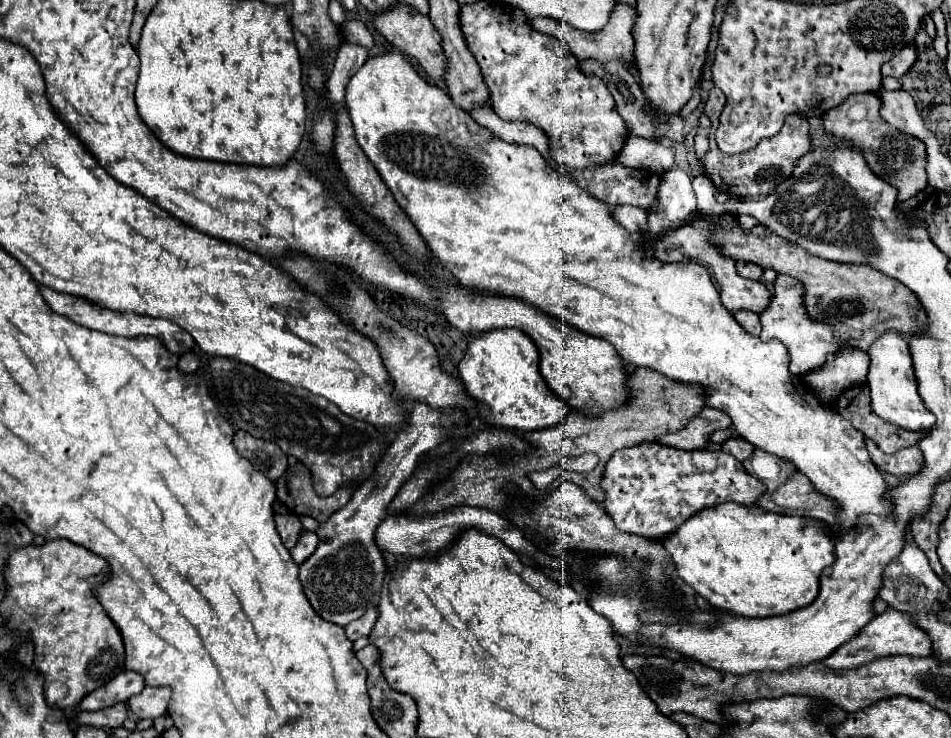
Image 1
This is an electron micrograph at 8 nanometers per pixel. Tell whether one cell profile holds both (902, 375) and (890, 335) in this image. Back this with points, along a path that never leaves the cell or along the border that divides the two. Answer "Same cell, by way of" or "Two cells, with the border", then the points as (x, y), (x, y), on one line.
Same cell, by way of (902, 374)

